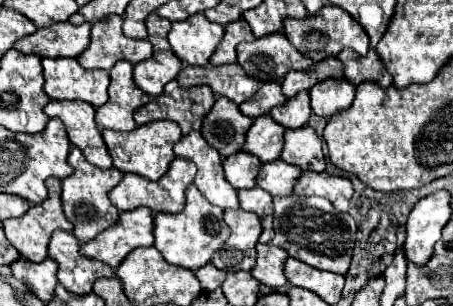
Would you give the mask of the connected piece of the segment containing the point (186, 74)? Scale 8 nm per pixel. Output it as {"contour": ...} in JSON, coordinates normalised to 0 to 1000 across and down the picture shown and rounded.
{"contour":[[[525,206],[517,212],[455,212],[455,219],[406,219],[393,252],[389,252],[397,284],[437,284],[437,278],[459,278],[472,310],[481,317],[503,317],[521,343],[539,337],[570,297],[574,271],[556,252],[547,252]]]}

